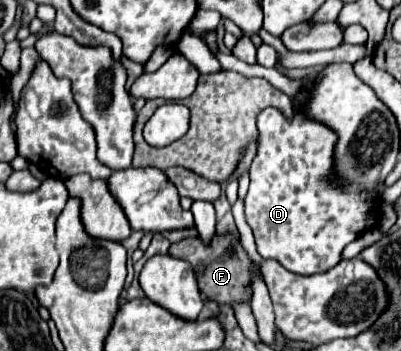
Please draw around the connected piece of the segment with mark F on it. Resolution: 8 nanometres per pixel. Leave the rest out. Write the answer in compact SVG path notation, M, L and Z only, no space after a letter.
M215 236L213 242L209 246L205 246L201 240L181 240L177 244L171 244L169 254L173 258L185 260L193 266L195 274L197 274L197 282L199 282L199 290L219 302L219 304L233 304L237 300L249 300L251 298L251 276L249 276L249 268L251 262L243 250L243 246L239 242L233 240L233 236Z

